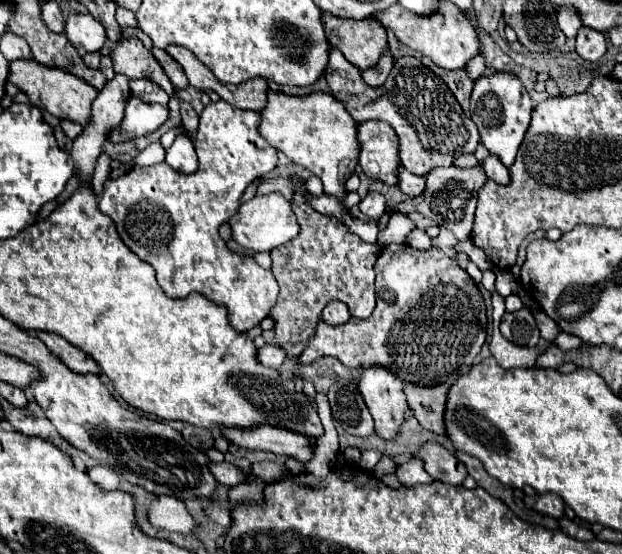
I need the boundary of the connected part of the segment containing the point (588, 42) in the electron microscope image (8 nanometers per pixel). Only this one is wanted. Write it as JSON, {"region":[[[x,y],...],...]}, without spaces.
{"region":[[[581,27],[577,33],[575,51],[585,61],[599,61],[605,55],[605,35],[601,31],[593,31],[591,27]]]}

